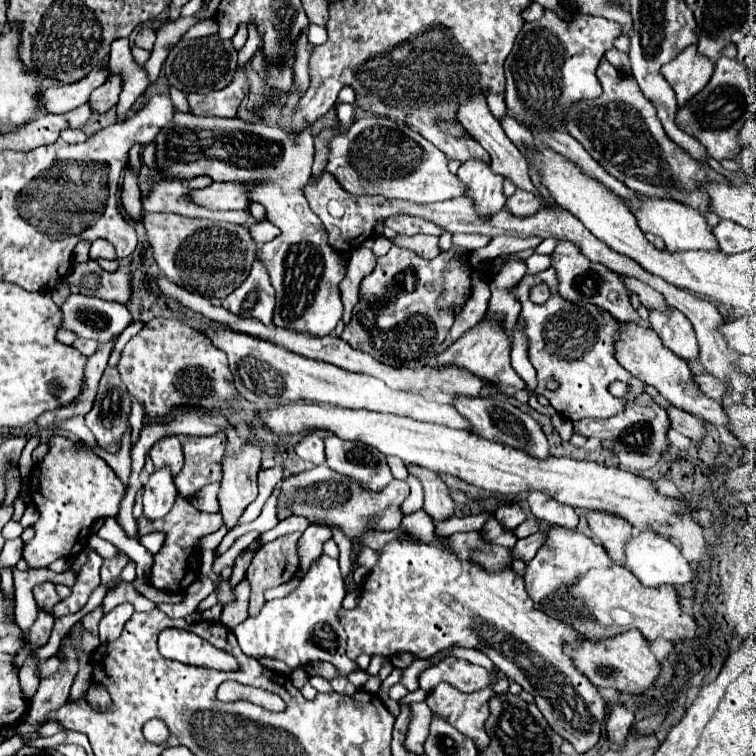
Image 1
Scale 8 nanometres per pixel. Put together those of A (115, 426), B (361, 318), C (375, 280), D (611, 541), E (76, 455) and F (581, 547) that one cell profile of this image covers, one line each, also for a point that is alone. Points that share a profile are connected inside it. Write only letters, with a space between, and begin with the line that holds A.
A
B C
D
E
F

